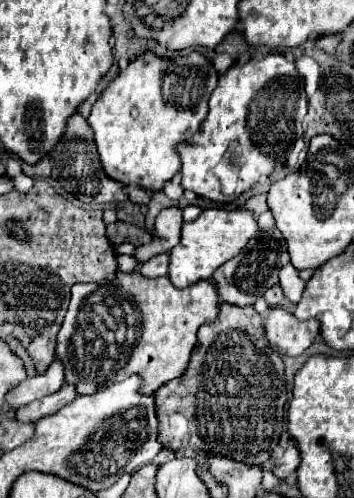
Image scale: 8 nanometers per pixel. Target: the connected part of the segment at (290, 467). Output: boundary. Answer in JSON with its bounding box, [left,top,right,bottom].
[273,444,299,480]

